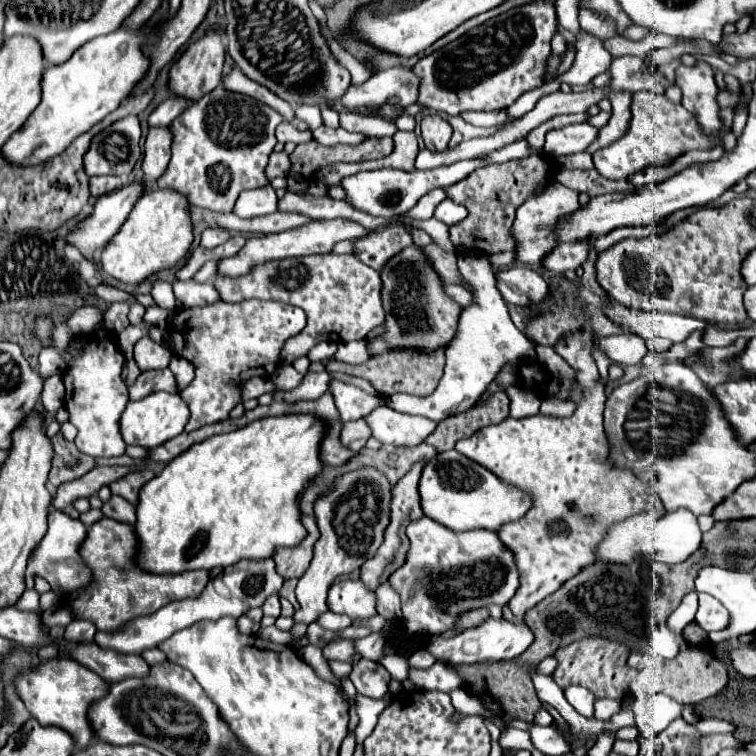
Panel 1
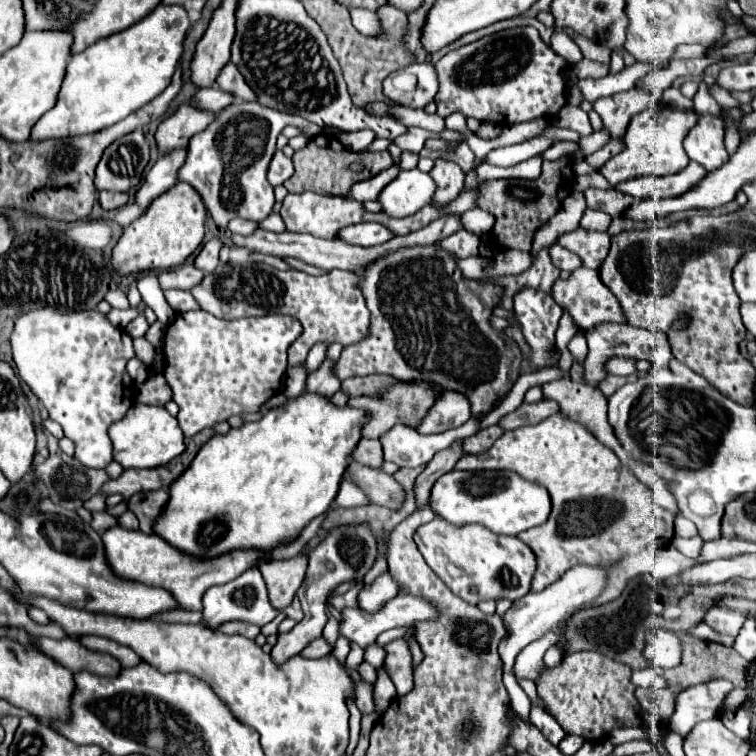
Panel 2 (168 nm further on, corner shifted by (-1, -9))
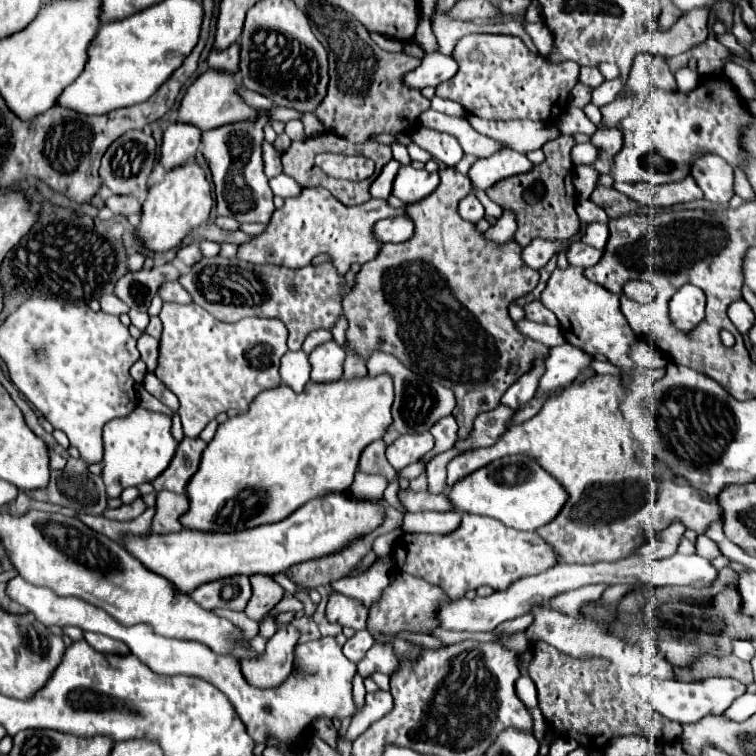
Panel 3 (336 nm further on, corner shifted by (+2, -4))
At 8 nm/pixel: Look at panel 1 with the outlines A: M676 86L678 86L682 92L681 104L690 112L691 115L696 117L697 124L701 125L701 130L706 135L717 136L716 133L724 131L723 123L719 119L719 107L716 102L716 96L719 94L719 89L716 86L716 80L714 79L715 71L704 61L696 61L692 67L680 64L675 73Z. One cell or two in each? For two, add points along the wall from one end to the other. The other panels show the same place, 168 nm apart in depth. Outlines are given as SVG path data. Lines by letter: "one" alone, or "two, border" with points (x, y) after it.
A: one

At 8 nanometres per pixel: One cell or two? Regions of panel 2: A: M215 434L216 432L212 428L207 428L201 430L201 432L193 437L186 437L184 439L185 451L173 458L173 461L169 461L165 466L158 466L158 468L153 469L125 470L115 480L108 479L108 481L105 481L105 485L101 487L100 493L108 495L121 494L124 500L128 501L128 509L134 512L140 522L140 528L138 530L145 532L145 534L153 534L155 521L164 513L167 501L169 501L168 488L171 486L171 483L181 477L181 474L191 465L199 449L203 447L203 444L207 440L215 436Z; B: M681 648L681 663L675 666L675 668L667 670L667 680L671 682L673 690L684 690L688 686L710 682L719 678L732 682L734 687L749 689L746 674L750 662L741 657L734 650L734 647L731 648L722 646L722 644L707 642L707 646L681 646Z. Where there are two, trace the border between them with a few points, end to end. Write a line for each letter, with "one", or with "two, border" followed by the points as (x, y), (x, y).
A: two, border (167, 490), (159, 488), (141, 491), (134, 493), (127, 500)
B: one

